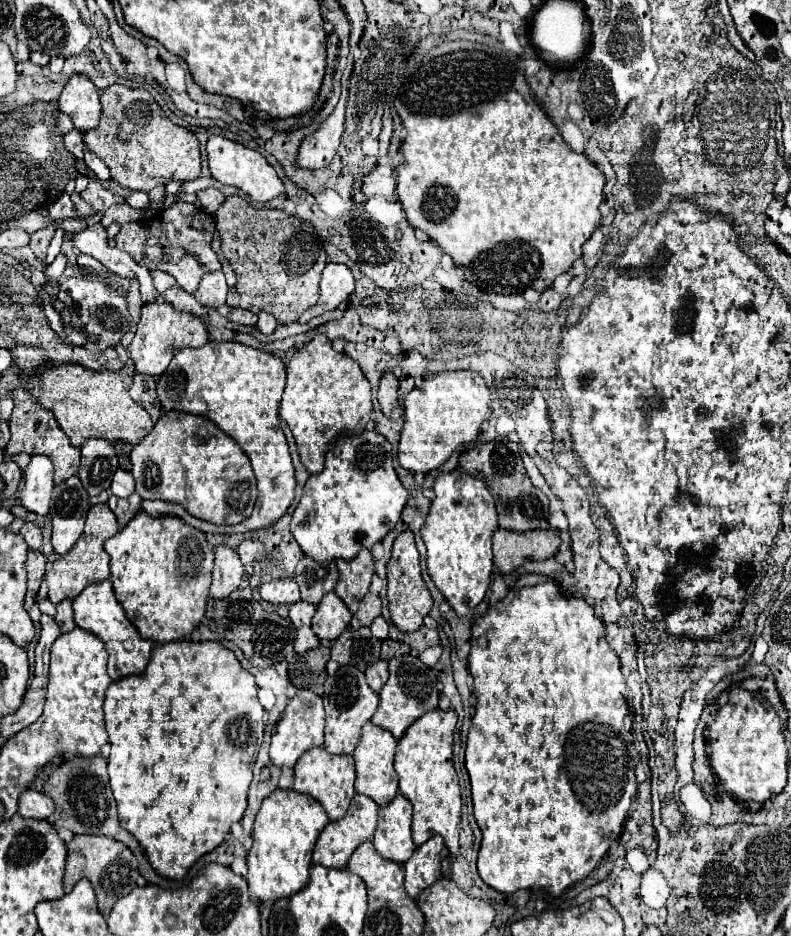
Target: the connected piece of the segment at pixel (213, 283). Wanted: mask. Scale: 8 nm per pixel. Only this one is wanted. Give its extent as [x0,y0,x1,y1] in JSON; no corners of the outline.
[195,272,227,308]

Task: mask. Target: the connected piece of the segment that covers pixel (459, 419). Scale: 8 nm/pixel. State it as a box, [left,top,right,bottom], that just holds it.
[399,370,491,472]

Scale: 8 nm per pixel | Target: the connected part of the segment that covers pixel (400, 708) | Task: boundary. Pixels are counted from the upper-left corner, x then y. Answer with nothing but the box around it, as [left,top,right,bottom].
[371,654,439,738]

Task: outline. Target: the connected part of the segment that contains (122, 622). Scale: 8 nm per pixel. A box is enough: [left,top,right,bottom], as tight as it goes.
[71,580,153,680]

